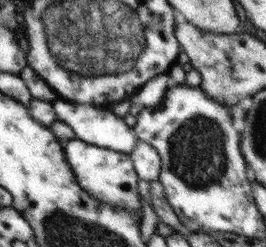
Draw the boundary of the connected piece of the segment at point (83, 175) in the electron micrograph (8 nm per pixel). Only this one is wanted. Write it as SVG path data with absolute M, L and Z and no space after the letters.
M78 139L69 140L63 152L71 165L77 184L83 190L101 202L113 205L116 209L133 211L141 220L140 195L137 191L139 179L135 173L133 161L128 154L117 153Z

